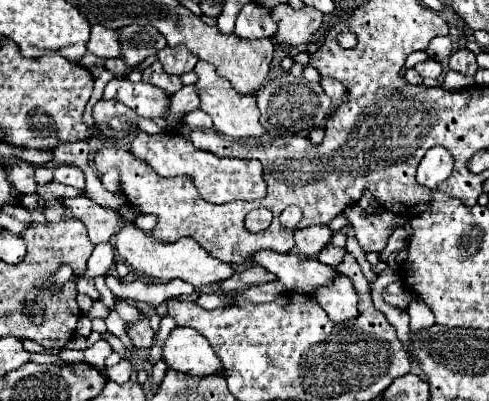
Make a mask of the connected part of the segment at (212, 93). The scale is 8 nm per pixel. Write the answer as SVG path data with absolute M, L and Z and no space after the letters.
M199 60L193 72L197 74L195 88L197 88L197 94L199 94L199 100L201 100L199 108L203 112L207 112L209 116L213 116L213 124L215 124L217 132L231 136L231 138L261 136L265 132L265 128L259 122L259 108L257 108L255 100L251 100L251 96L241 96L239 92L235 92L231 88L231 84L227 84L221 76L217 76L215 68L211 68L211 64L207 64L207 62Z

